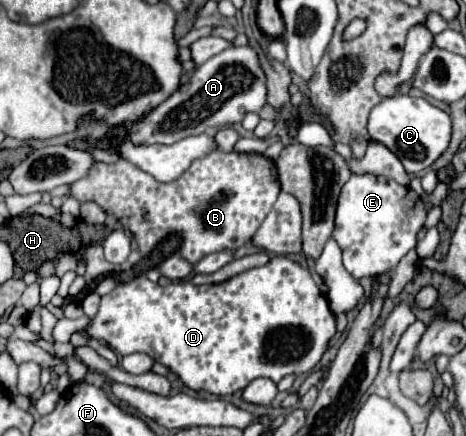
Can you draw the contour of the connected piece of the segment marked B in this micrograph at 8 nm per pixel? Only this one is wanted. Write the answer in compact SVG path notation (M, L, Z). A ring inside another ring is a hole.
M212 151L208 157L194 161L190 169L172 183L158 183L152 175L144 173L136 165L120 159L116 163L94 163L90 173L76 183L72 183L72 197L76 197L80 203L94 201L98 203L106 215L116 217L122 221L122 225L132 231L138 239L138 249L148 255L160 239L164 239L168 233L176 233L182 237L180 255L188 263L200 261L208 253L216 253L222 249L238 249L246 241L254 237L264 217L270 213L272 205L276 203L276 197L280 193L278 173L272 159L266 159L258 153L236 153L236 151Z

